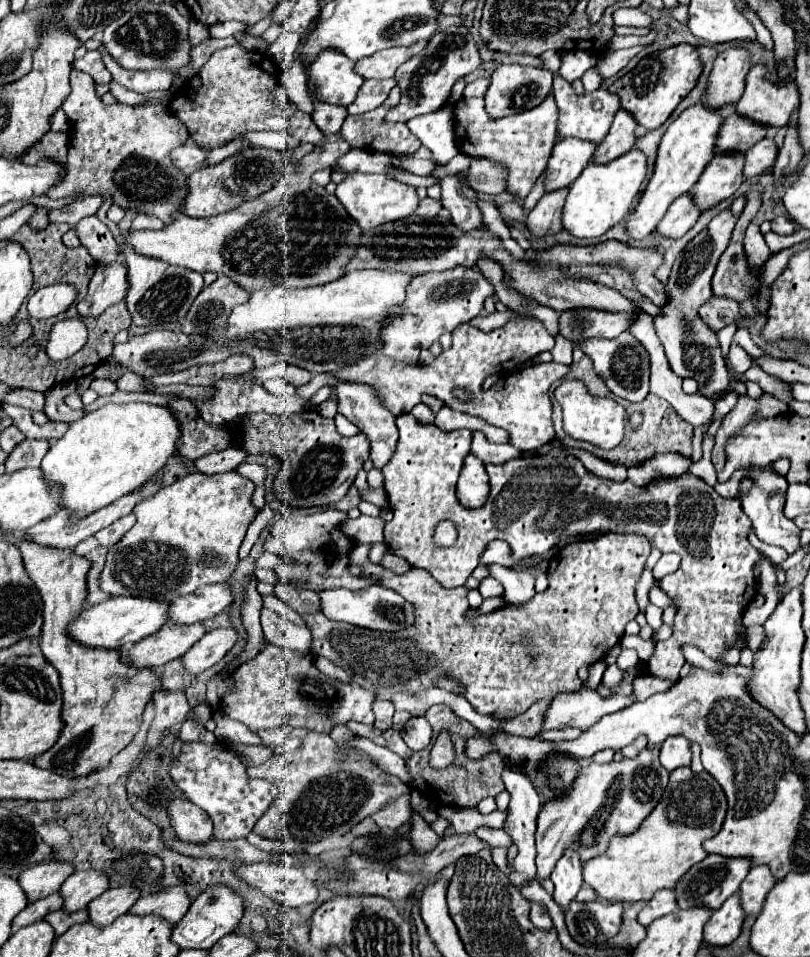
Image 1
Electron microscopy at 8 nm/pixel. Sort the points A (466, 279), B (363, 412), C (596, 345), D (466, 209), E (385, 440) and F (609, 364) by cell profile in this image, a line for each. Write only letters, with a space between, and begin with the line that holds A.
A
B E
C F
D

